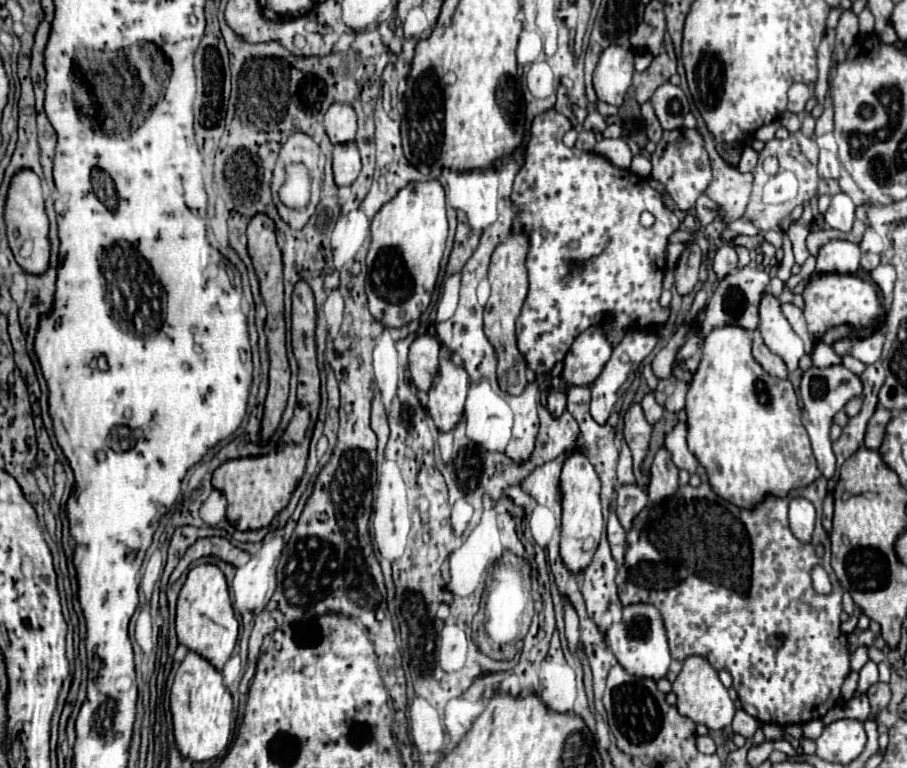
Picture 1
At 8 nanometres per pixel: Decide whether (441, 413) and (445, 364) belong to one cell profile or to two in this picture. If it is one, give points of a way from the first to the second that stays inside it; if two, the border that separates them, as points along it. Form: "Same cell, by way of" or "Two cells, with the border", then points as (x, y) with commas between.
Same cell, by way of (448, 406)

